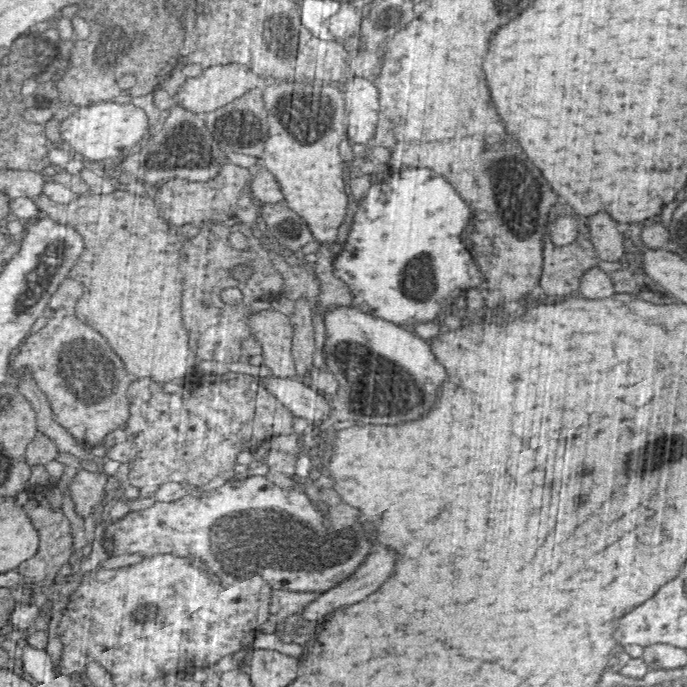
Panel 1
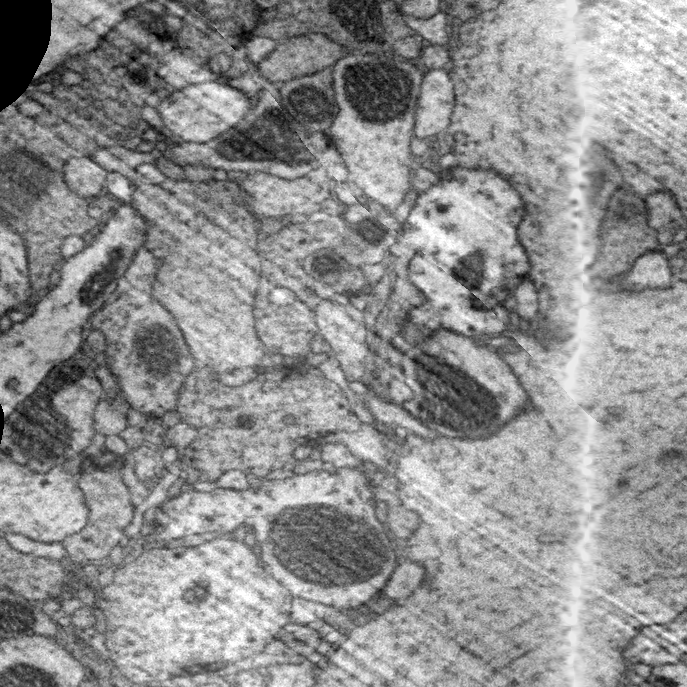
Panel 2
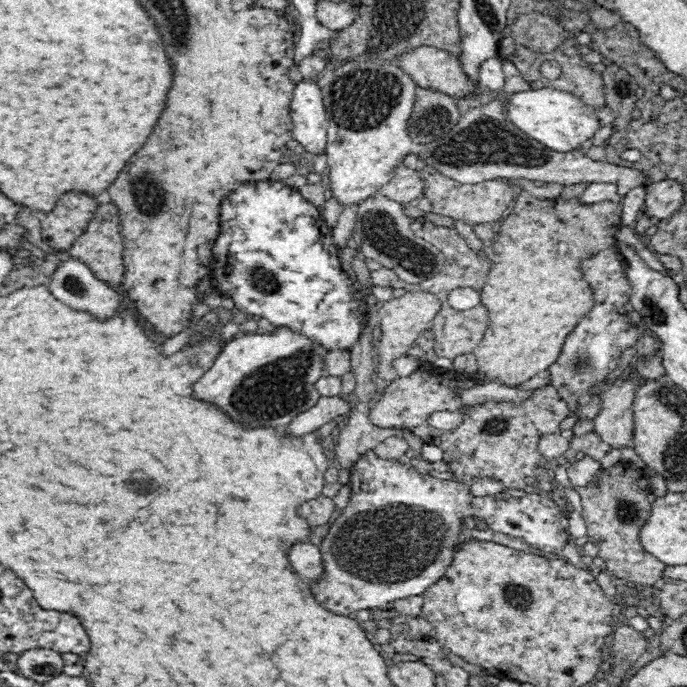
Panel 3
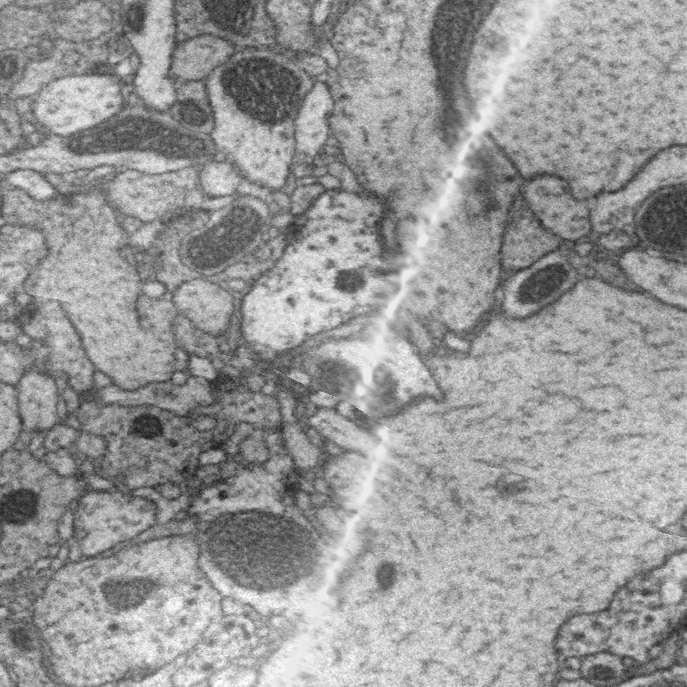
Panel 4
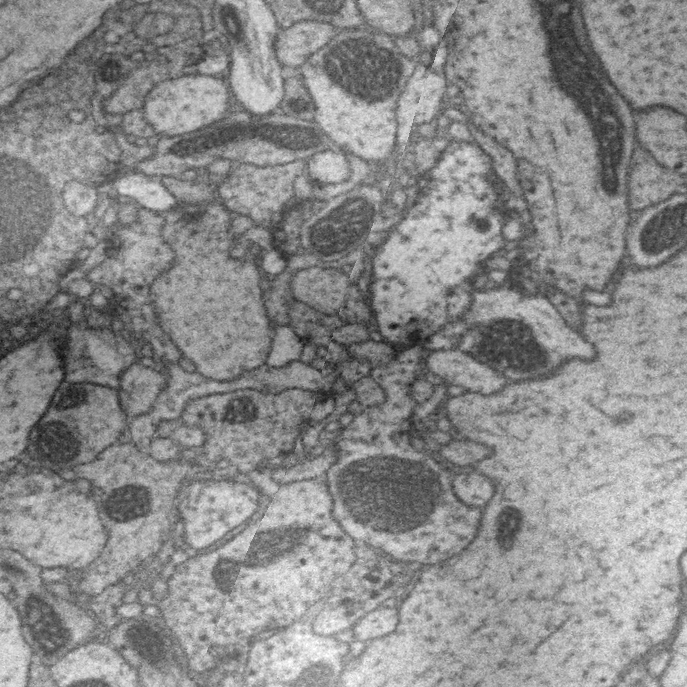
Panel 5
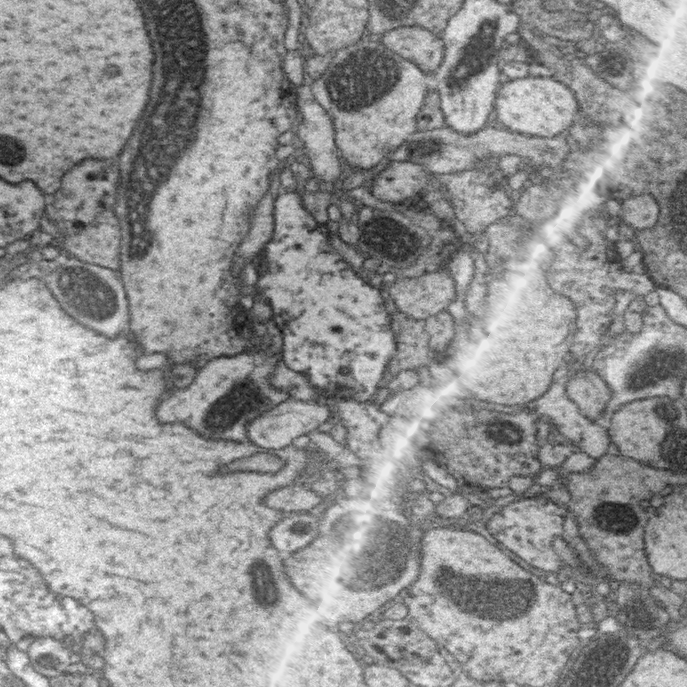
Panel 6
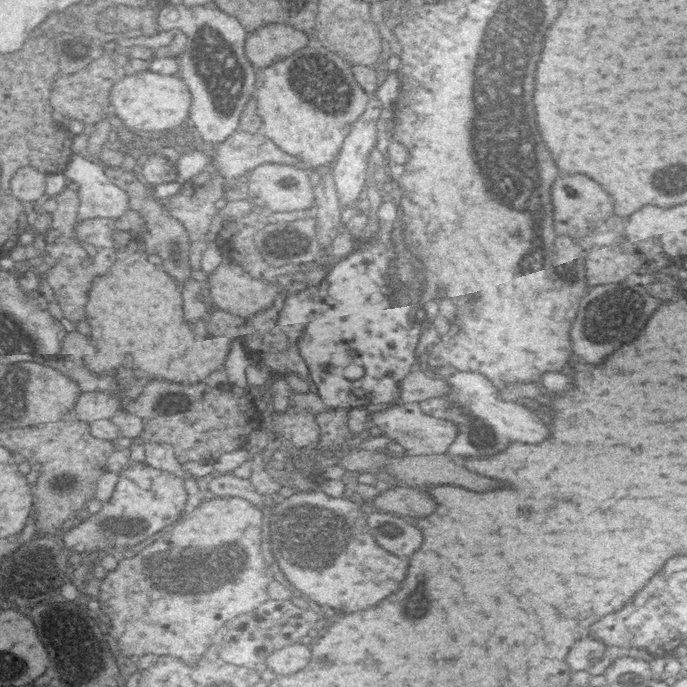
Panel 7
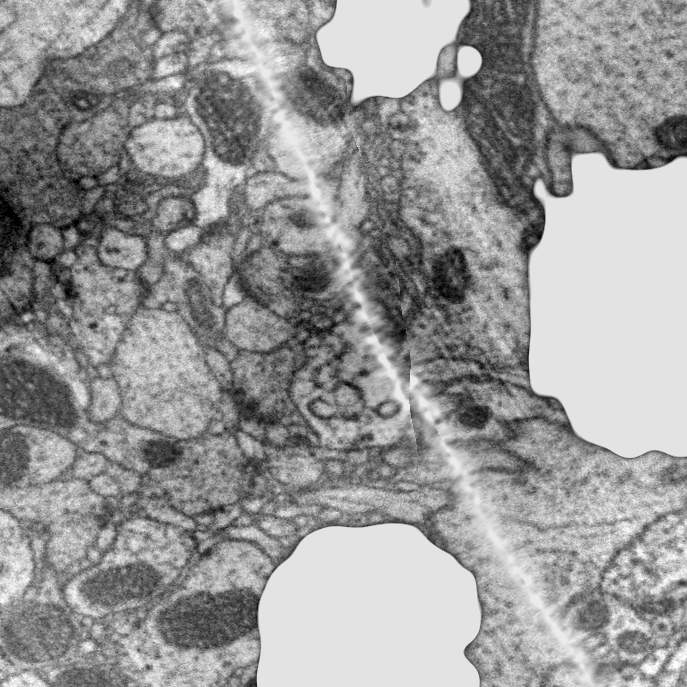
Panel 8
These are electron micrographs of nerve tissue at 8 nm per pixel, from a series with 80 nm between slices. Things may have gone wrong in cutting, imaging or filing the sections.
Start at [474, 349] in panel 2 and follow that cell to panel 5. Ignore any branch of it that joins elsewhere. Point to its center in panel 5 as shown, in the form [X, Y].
[524, 337]

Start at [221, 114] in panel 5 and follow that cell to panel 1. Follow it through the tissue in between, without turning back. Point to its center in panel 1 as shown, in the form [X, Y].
[107, 130]

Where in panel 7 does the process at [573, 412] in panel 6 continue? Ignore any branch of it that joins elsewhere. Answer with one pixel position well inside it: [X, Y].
[91, 407]

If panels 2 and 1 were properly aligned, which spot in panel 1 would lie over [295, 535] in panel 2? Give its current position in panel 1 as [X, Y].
[243, 542]

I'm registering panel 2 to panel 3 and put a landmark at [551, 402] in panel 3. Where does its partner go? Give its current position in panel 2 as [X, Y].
[185, 392]

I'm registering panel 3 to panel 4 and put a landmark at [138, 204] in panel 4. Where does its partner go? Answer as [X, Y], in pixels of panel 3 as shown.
[481, 214]

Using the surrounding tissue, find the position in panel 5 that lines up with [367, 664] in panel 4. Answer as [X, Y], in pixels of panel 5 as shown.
[496, 611]

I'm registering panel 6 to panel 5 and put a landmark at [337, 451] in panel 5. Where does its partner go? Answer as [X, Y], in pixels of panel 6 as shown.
[421, 507]

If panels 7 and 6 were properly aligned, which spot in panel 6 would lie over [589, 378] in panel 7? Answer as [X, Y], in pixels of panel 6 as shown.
[106, 362]

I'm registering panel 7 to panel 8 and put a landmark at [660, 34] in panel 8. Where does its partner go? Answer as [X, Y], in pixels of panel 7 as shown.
[668, 80]

